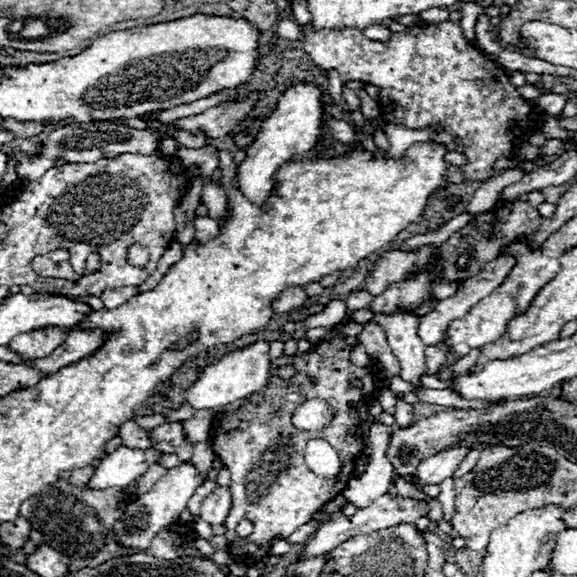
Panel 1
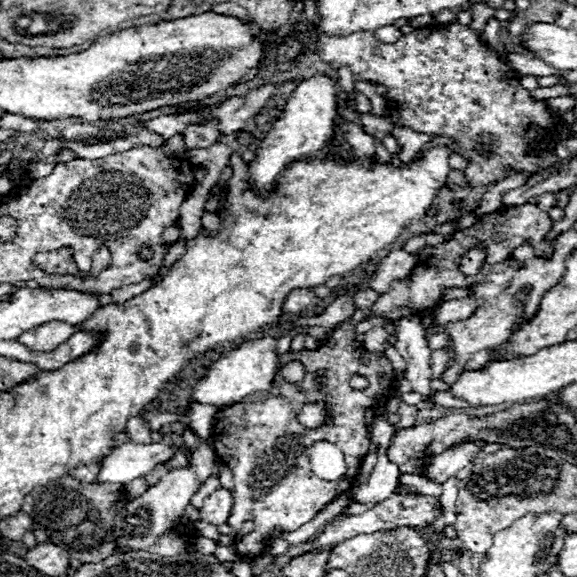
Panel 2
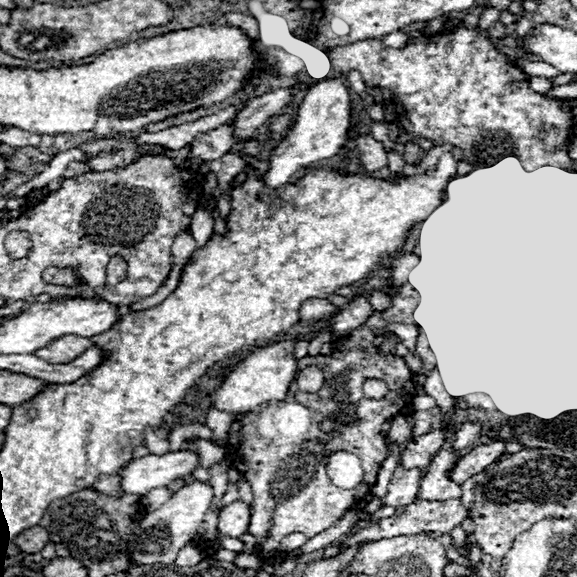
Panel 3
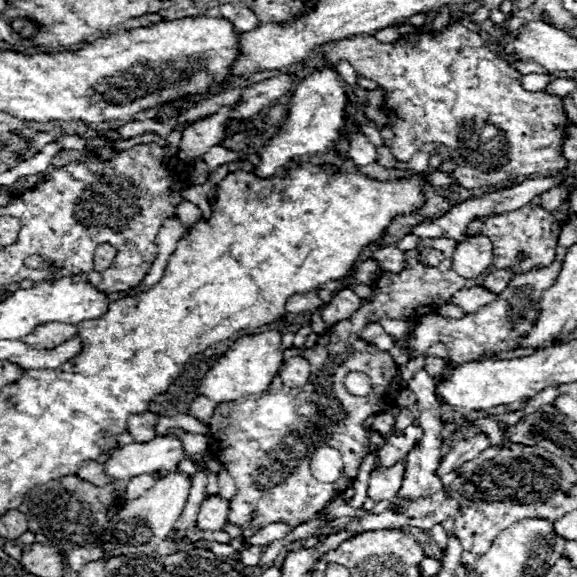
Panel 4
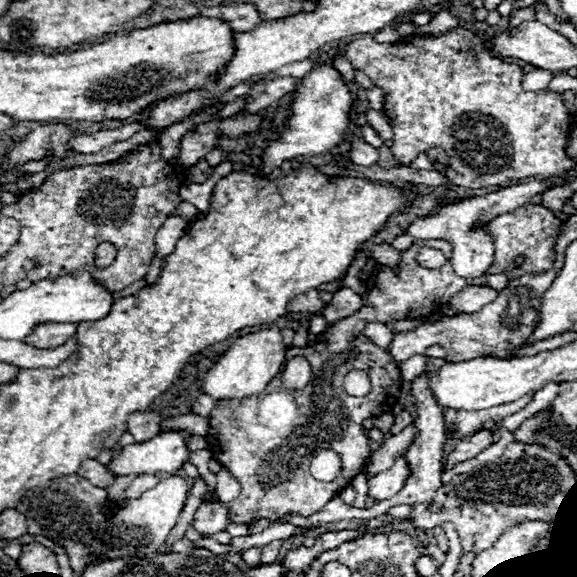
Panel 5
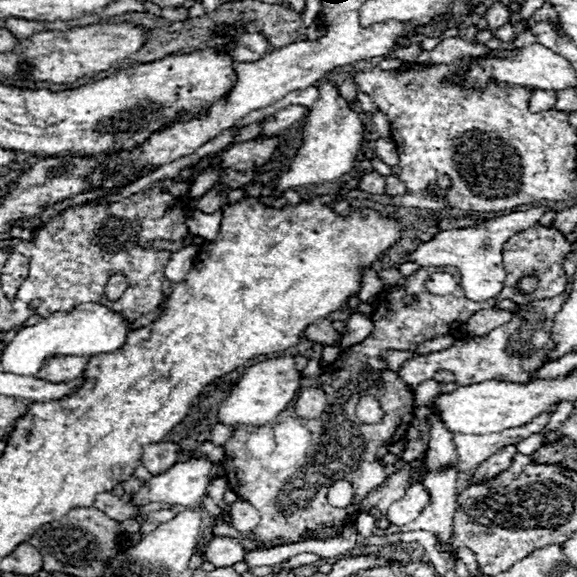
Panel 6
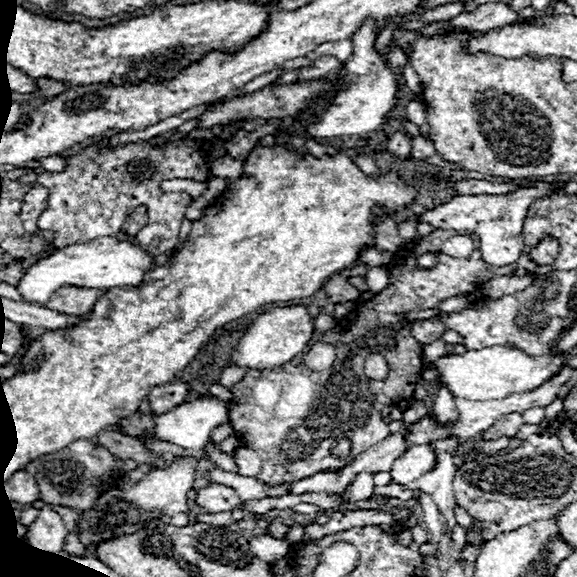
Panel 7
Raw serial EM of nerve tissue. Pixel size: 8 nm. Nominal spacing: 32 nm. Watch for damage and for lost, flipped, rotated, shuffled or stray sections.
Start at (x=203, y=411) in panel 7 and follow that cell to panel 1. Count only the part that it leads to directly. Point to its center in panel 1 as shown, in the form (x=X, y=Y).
(x=123, y=466)

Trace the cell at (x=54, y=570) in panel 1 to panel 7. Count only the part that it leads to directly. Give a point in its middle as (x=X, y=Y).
(x=47, y=536)

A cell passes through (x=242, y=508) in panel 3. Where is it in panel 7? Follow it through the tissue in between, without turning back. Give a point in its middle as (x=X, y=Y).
(x=215, y=500)

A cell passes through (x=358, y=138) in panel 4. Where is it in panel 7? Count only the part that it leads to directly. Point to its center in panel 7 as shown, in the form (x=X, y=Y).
(x=399, y=147)

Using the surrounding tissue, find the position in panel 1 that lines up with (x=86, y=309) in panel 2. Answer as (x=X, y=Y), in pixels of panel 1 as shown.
(x=80, y=313)

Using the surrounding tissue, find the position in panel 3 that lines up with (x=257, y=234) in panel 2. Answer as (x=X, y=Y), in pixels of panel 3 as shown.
(x=270, y=243)

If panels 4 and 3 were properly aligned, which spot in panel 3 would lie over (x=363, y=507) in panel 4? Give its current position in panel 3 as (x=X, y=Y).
(x=382, y=513)

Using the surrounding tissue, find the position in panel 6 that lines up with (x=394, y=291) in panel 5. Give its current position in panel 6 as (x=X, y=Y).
(x=405, y=317)

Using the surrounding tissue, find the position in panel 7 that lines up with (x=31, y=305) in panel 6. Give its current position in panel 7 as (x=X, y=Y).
(x=49, y=235)

